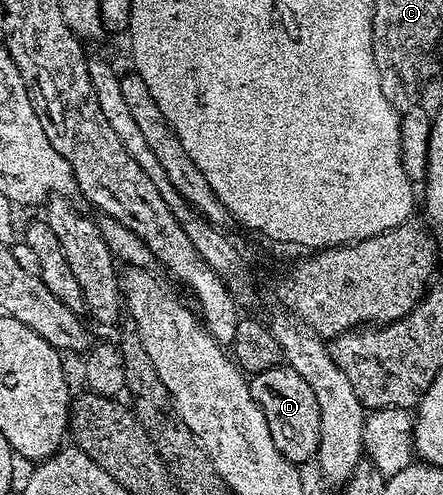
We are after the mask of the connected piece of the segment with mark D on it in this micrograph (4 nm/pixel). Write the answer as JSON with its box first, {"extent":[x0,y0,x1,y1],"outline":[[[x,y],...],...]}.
{"extent":[249,365,321,465],"outline":[[[280,365],[265,369],[265,373],[250,376],[249,382],[257,405],[265,413],[273,445],[277,445],[282,455],[293,464],[300,465],[314,460],[319,454],[321,417],[317,409],[317,397],[313,397],[313,389],[309,389],[301,373],[289,366]]]}

